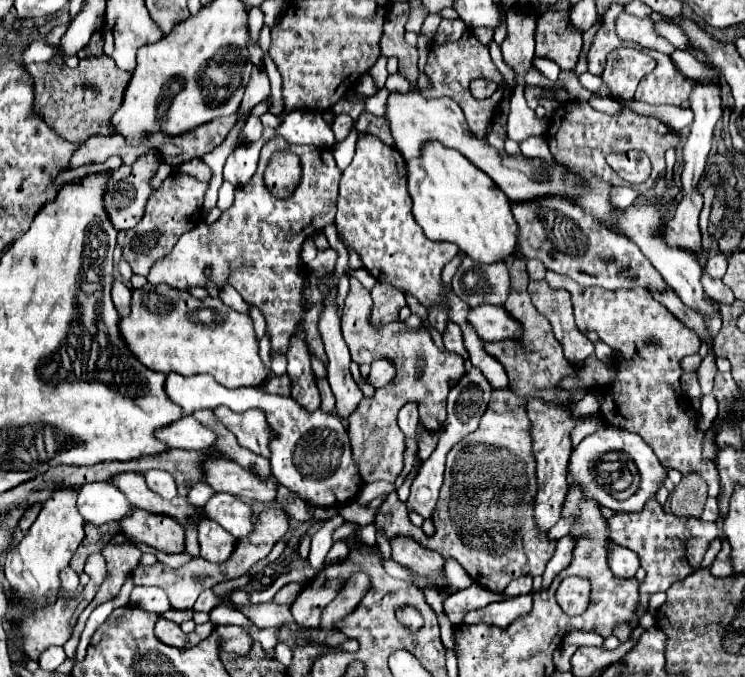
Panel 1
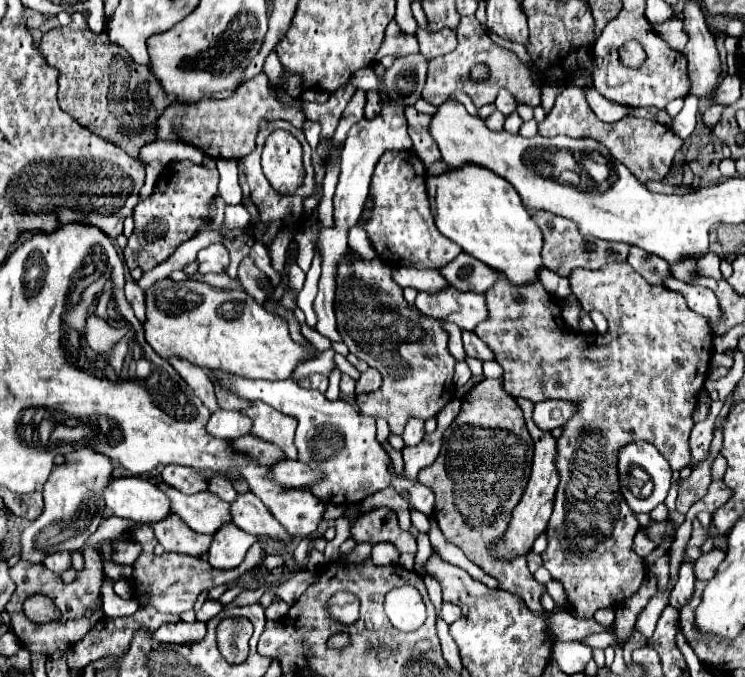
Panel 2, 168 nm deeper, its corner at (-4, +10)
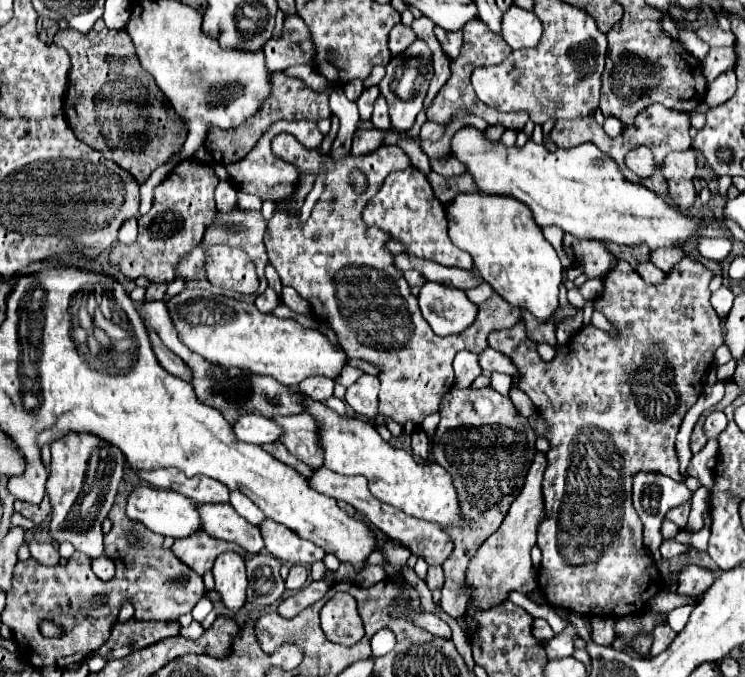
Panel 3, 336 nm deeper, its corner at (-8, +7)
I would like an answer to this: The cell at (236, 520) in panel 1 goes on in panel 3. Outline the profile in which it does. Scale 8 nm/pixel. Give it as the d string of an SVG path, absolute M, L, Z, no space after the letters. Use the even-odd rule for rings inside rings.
M267 519L261 525L265 549L281 561L287 561L291 565L313 565L315 561L321 561L325 557L325 551L319 551L315 543L307 543L307 539L301 539L291 529Z

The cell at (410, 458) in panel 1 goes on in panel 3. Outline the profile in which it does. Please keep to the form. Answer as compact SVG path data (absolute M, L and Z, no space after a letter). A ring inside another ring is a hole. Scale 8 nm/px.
M415 431L413 433L413 441L411 441L411 449L415 455L419 455L423 461L429 459L429 439L425 431Z

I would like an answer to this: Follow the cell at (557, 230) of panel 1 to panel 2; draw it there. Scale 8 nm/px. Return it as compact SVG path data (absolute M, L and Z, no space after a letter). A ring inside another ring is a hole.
M535 210L535 212L531 212L531 216L543 232L543 250L541 250L543 264L559 276L569 276L569 272L575 270L575 268L597 270L603 264L611 264L611 262L621 262L623 264L623 262L627 262L627 254L629 254L629 248L631 248L629 244L605 242L605 240L599 240L599 238L583 236L573 220L567 220L563 216L547 212L547 210Z

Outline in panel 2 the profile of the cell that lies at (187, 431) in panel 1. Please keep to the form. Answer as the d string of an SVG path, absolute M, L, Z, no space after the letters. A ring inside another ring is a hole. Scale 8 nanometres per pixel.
M219 410L219 412L211 414L205 430L207 430L211 436L215 436L215 438L233 440L233 438L237 438L237 436L249 434L249 430L251 430L251 420L247 420L247 416L243 416L241 412Z

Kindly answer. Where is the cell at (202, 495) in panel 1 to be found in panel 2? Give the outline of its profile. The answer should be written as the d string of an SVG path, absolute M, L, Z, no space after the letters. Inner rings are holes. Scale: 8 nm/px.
M213 476L213 478L209 478L209 480L207 480L207 486L209 486L209 492L217 494L217 496L219 496L221 500L225 500L225 502L229 502L229 500L235 500L235 496L237 496L235 488L231 486L231 482L229 482L227 478Z

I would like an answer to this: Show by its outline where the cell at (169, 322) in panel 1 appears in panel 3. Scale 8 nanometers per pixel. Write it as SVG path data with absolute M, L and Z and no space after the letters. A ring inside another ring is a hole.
M183 289L167 307L177 325L179 339L191 351L211 363L219 363L219 367L243 367L257 375L269 375L281 385L297 387L303 379L313 375L337 379L347 365L347 355L319 329L307 329L293 319L261 313L253 303L211 297L199 289Z

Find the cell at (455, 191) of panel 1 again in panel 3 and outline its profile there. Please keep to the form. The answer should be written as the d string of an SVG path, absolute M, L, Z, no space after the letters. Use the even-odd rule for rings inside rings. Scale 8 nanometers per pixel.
M459 193L447 207L447 219L451 241L473 257L479 277L487 281L497 295L509 305L529 311L541 323L553 317L559 307L563 267L523 203L485 193Z

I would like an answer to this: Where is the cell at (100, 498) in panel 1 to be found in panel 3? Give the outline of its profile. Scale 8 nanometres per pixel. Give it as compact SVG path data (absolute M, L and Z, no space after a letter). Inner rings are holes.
M135 487L135 491L129 495L127 499L127 515L135 521L145 523L147 529L165 535L165 537L173 537L173 539L181 539L181 537L191 537L193 533L203 529L203 521L199 515L199 505L185 497L179 495L175 491L165 491L165 489L153 489L153 487Z

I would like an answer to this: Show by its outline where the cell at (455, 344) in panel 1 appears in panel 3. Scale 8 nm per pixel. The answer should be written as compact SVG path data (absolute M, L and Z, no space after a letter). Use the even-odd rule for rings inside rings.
M487 347L487 351L483 351L483 355L479 355L479 363L481 363L483 371L489 371L489 373L499 371L499 373L507 373L511 377L517 375L517 371L515 371L517 367L513 365L513 361L507 355L503 355L491 347Z

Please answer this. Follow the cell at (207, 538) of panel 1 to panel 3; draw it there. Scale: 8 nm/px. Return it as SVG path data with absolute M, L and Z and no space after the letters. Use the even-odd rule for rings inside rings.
M223 553L215 561L213 567L215 577L215 591L221 597L221 603L237 613L247 601L247 575L245 575L245 561L239 559L235 553Z

